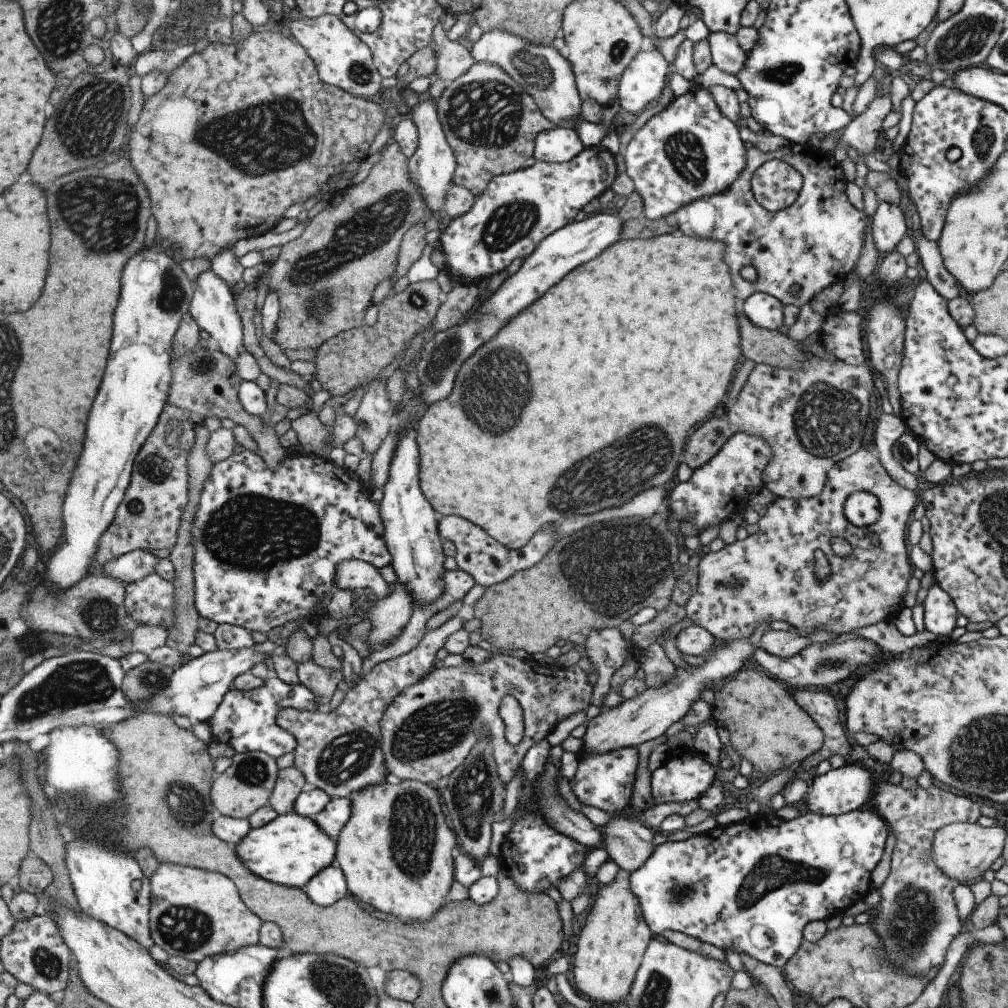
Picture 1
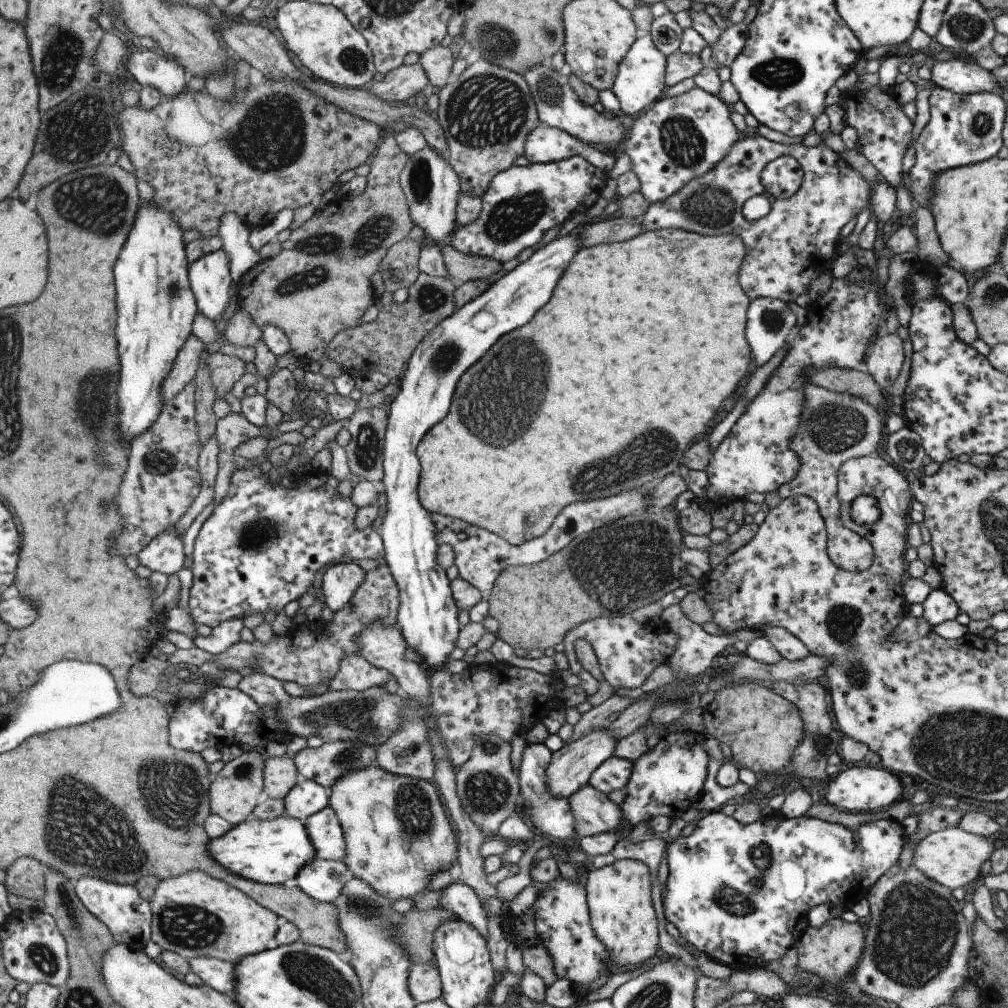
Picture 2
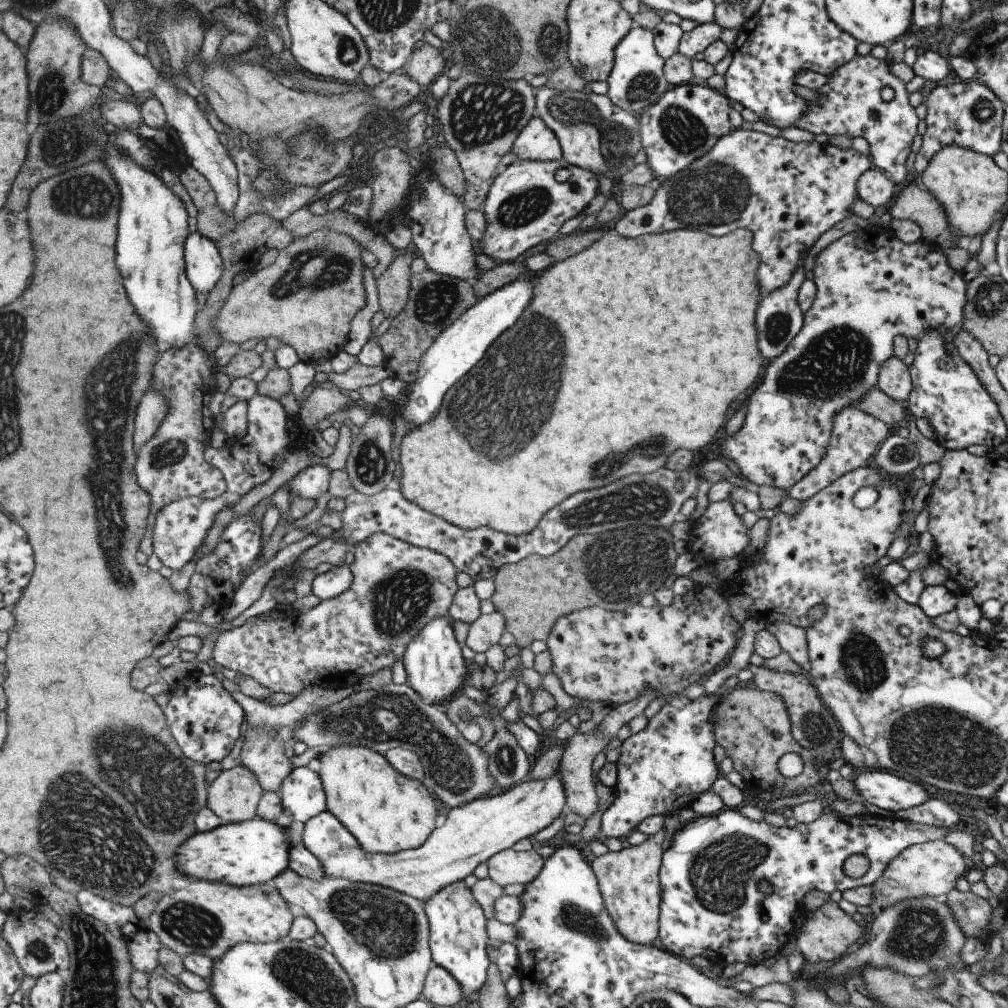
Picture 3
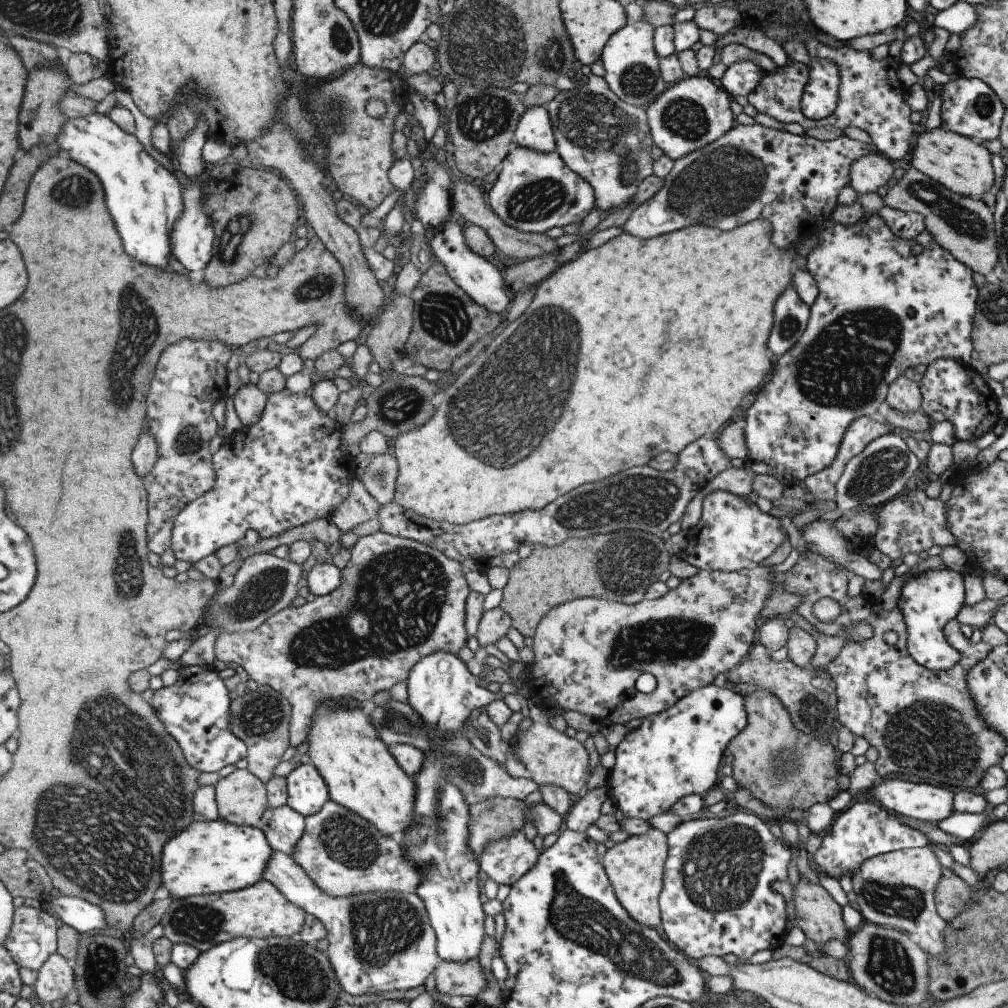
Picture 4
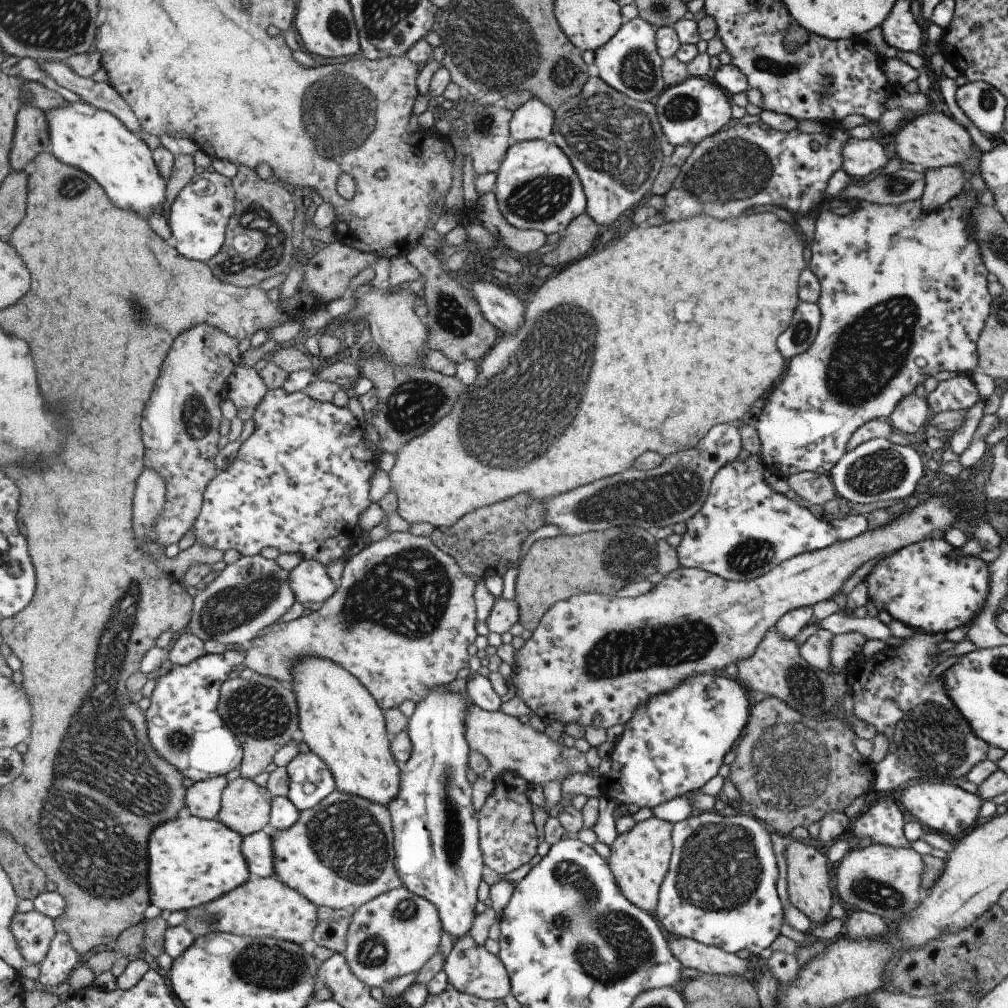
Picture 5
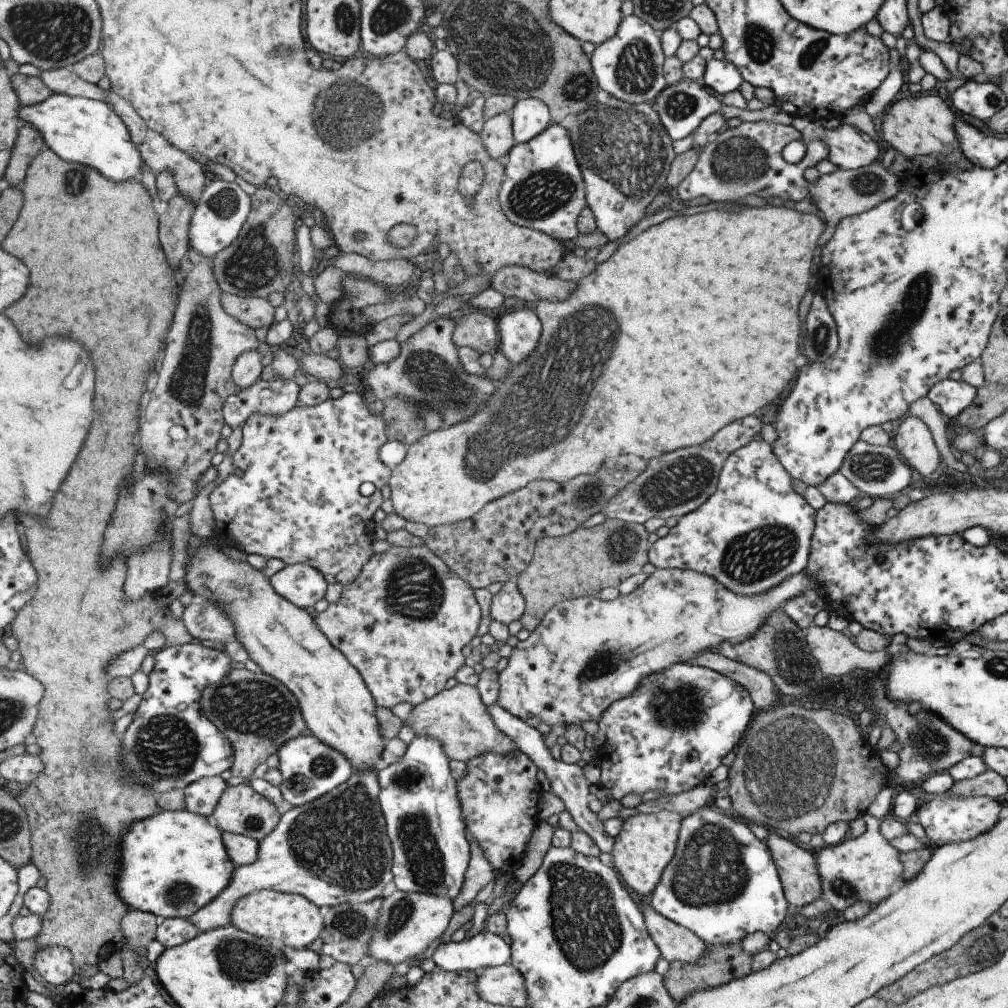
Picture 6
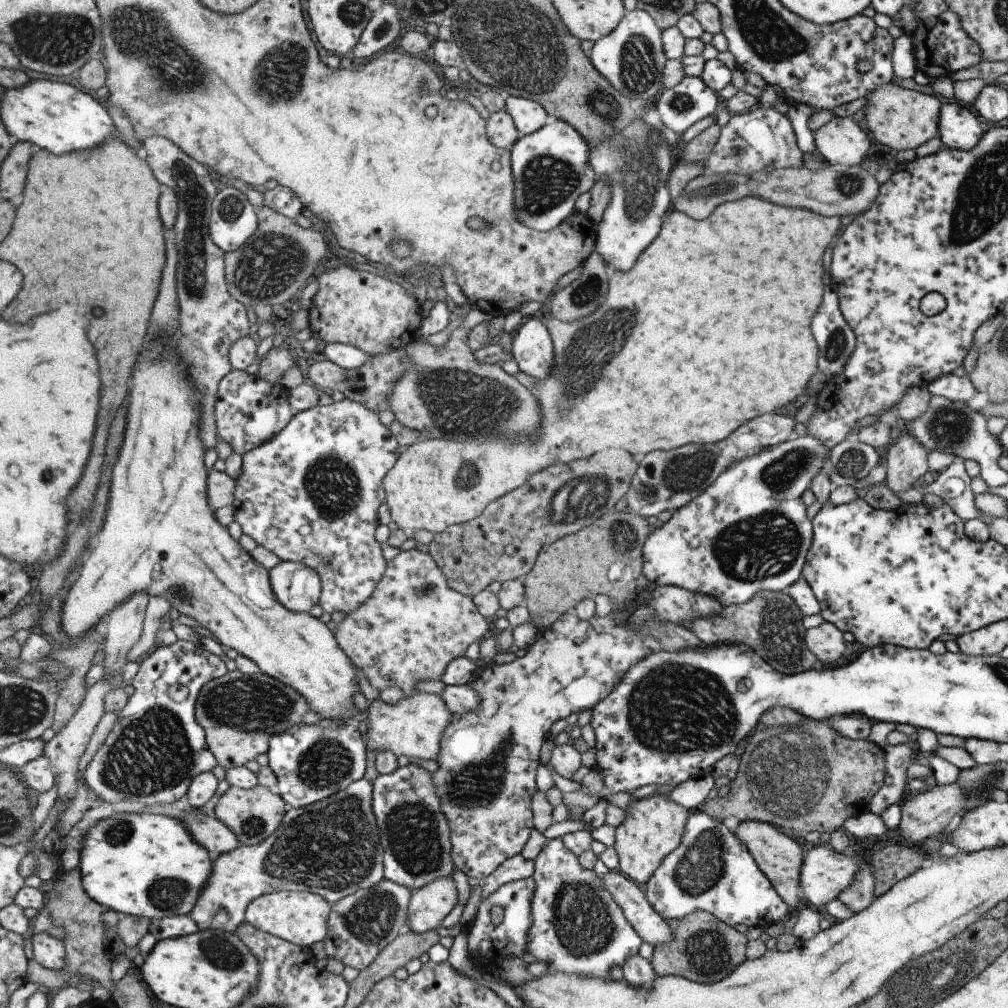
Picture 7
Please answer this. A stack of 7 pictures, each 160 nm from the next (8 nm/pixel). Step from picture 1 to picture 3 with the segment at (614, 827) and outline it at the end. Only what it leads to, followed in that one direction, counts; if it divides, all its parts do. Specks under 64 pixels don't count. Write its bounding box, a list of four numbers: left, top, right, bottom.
[556,733,609,818]

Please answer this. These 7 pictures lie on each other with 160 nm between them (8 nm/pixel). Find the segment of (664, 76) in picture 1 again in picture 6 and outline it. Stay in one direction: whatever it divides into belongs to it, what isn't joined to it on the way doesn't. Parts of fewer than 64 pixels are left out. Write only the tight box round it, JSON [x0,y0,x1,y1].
[588,14,667,104]

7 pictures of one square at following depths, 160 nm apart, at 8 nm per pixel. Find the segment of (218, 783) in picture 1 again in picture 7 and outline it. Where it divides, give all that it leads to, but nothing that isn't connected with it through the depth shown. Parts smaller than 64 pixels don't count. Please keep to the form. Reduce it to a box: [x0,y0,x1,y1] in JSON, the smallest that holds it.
[215,783,291,846]

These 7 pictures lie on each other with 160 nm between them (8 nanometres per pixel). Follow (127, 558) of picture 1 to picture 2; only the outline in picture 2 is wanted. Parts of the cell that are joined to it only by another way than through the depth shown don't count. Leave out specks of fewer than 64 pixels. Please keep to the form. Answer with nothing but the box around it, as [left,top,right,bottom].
[138,526,185,576]

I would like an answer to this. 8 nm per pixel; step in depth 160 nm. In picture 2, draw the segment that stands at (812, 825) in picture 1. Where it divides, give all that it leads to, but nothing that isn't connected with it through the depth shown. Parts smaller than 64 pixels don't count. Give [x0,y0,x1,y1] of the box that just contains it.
[663,811,906,971]

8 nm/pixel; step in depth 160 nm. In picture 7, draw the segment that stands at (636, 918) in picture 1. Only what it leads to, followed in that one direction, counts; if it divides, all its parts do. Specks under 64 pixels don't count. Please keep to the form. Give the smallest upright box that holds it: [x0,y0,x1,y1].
[612,793,690,883]

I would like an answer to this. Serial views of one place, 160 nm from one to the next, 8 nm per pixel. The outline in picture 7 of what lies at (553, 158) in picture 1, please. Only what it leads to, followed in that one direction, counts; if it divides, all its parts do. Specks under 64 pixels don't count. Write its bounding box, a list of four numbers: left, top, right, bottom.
[504,95,547,134]

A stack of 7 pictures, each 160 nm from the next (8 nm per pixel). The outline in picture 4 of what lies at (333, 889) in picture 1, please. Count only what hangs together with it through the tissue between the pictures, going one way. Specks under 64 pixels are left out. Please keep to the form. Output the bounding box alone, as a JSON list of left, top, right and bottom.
[259,804,306,856]

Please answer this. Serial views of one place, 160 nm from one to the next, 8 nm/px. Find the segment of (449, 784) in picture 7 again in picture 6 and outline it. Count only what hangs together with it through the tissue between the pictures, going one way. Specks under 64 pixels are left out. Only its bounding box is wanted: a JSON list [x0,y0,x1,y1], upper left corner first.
[458,569,818,877]

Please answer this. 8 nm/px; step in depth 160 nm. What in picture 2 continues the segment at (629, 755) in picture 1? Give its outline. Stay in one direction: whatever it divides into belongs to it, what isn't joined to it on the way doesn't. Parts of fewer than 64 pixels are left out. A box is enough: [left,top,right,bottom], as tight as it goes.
[587,756,633,795]

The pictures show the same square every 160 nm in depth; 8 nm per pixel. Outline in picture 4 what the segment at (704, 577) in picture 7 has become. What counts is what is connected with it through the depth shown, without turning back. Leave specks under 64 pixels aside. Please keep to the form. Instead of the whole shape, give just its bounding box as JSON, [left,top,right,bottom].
[680,489,882,580]

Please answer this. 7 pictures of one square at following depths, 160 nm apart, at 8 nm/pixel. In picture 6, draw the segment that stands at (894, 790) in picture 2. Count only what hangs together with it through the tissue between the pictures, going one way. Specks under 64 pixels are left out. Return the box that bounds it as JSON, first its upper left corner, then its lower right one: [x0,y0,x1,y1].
[915,794,1002,845]

